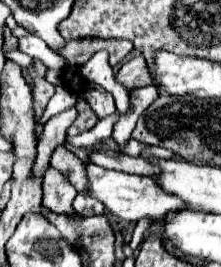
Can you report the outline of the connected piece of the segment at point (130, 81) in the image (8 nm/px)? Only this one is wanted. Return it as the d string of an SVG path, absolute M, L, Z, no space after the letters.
M135 56L129 62L125 62L119 68L115 80L119 84L123 84L127 90L135 90L135 88L151 84L151 78L149 78L149 72L147 72L147 66L145 66L145 58L143 56Z

